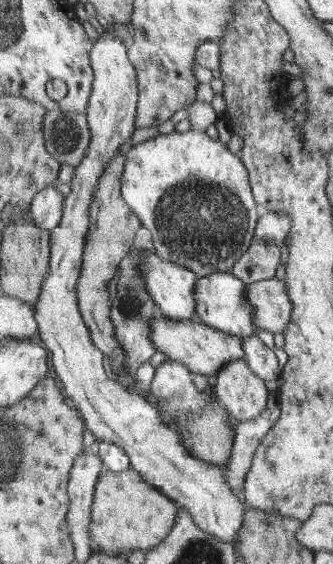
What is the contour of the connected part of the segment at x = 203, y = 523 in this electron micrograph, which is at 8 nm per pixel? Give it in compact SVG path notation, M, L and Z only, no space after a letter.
M113 26L98 36L91 51L91 66L95 80L86 112L91 144L73 172L71 192L64 200L62 222L51 231L51 267L42 283L35 310L39 336L51 352L52 366L64 385L68 400L79 409L85 426L96 436L97 442L121 446L129 454L132 469L185 509L198 528L237 548L238 534L243 528L248 505L233 492L222 469L211 466L210 462L202 462L202 458L196 458L186 448L179 431L165 423L156 406L148 402L144 394L124 388L111 375L106 355L94 344L78 304L78 280L92 223L90 207L94 193L108 161L129 147L132 132L136 129L139 101L137 71L130 61L129 48L113 32Z

